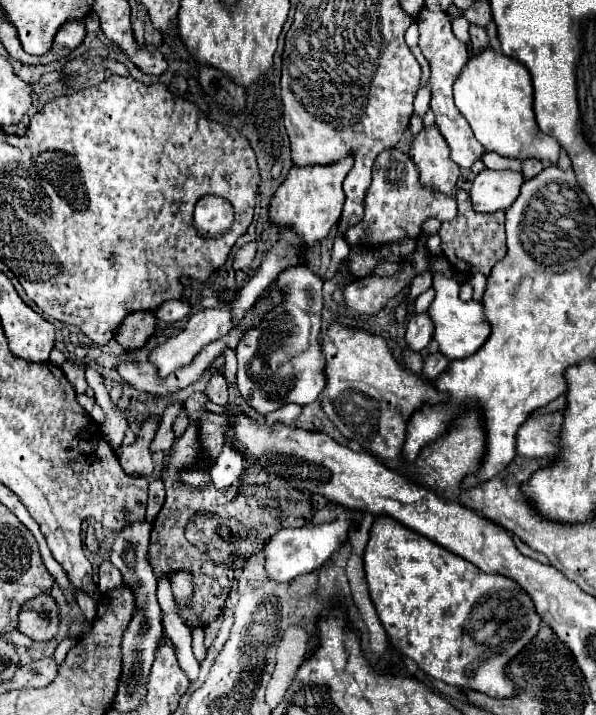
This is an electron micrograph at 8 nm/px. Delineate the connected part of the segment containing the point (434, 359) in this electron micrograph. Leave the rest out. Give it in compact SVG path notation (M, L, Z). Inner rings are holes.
M441 352L429 354L429 358L425 360L425 366L423 366L423 374L425 374L431 382L435 382L435 380L449 368L449 364L451 364L451 360L445 358L445 354L441 354Z

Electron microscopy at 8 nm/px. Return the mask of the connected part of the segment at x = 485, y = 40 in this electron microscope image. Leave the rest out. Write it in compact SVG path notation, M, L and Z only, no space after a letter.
M471 24L469 28L469 36L471 36L471 44L473 44L473 50L481 50L489 44L489 36L485 32L485 28L479 28L475 24Z

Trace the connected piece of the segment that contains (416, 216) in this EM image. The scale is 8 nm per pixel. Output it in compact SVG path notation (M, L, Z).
M385 150L375 158L373 164L373 182L369 186L369 190L365 192L365 216L359 222L359 226L351 226L343 238L347 240L347 244L351 246L381 246L381 244L389 244L389 242L401 242L405 238L417 238L421 232L421 226L427 218L437 218L439 222L447 222L453 220L457 214L457 202L453 196L449 194L441 194L437 190L431 190L429 186L423 186L419 182L419 170L415 166L415 162L401 150Z

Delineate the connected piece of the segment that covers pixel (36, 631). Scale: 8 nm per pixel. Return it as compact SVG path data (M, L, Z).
M51 594L29 600L19 614L19 632L35 642L47 642L57 634L59 608Z

